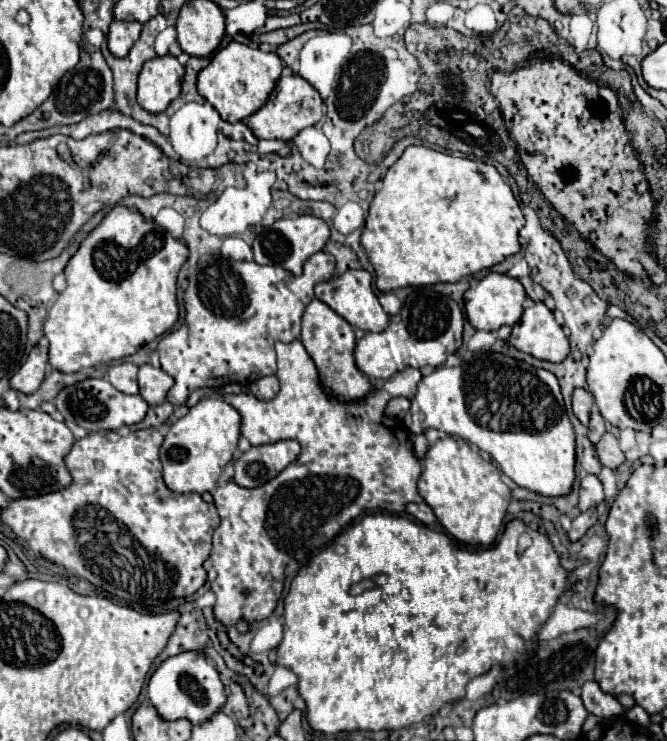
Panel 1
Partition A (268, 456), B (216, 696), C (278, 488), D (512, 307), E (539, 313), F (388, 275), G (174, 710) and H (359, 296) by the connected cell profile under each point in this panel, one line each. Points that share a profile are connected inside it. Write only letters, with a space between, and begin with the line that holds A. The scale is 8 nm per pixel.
A
B G
C
D
E
F
H

